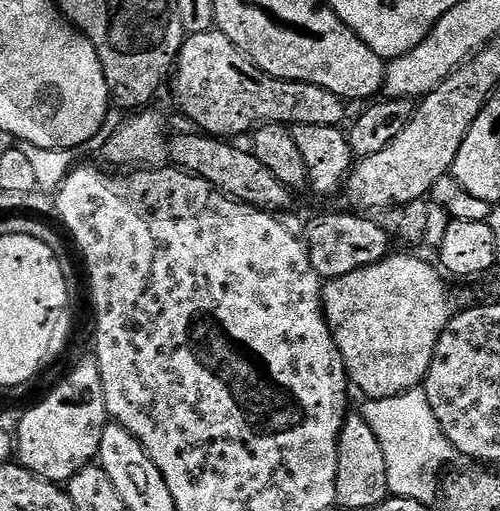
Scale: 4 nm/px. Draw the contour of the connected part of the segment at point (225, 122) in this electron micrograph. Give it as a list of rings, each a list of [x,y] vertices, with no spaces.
[[[219,31],[212,32],[194,32],[186,35],[185,44],[181,48],[181,53],[177,55],[177,63],[175,65],[175,75],[171,80],[171,88],[173,84],[173,92],[177,95],[177,104],[185,111],[185,116],[189,120],[194,120],[198,124],[202,133],[215,136],[218,138],[237,138],[233,136],[241,136],[244,134],[252,133],[254,128],[261,124],[306,124],[307,126],[331,126],[332,128],[338,127],[342,122],[341,119],[345,116],[345,108],[347,108],[346,101],[341,97],[331,94],[331,90],[323,90],[323,86],[315,86],[314,84],[304,84],[303,82],[295,82],[294,80],[280,80],[271,74],[264,72],[261,67],[256,64],[243,50],[239,50],[235,46],[235,42],[231,42],[231,38],[227,38],[227,34]]]

